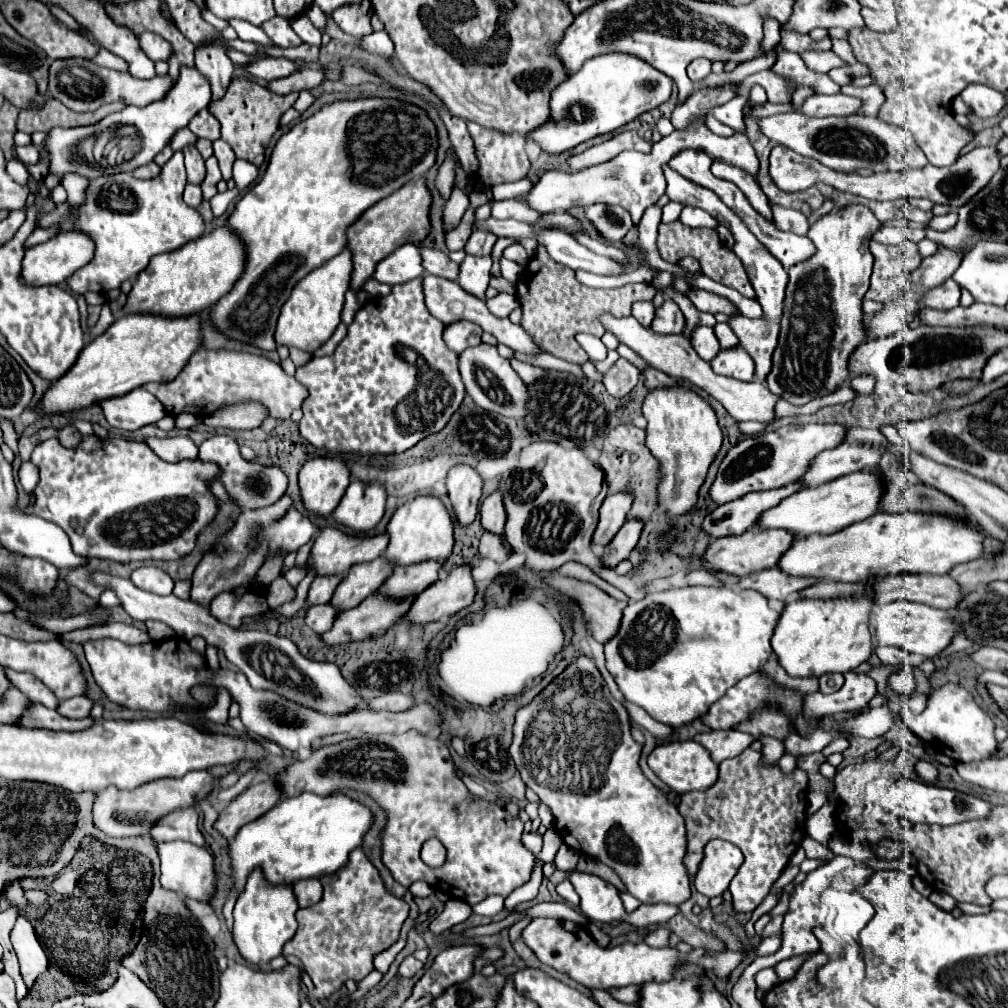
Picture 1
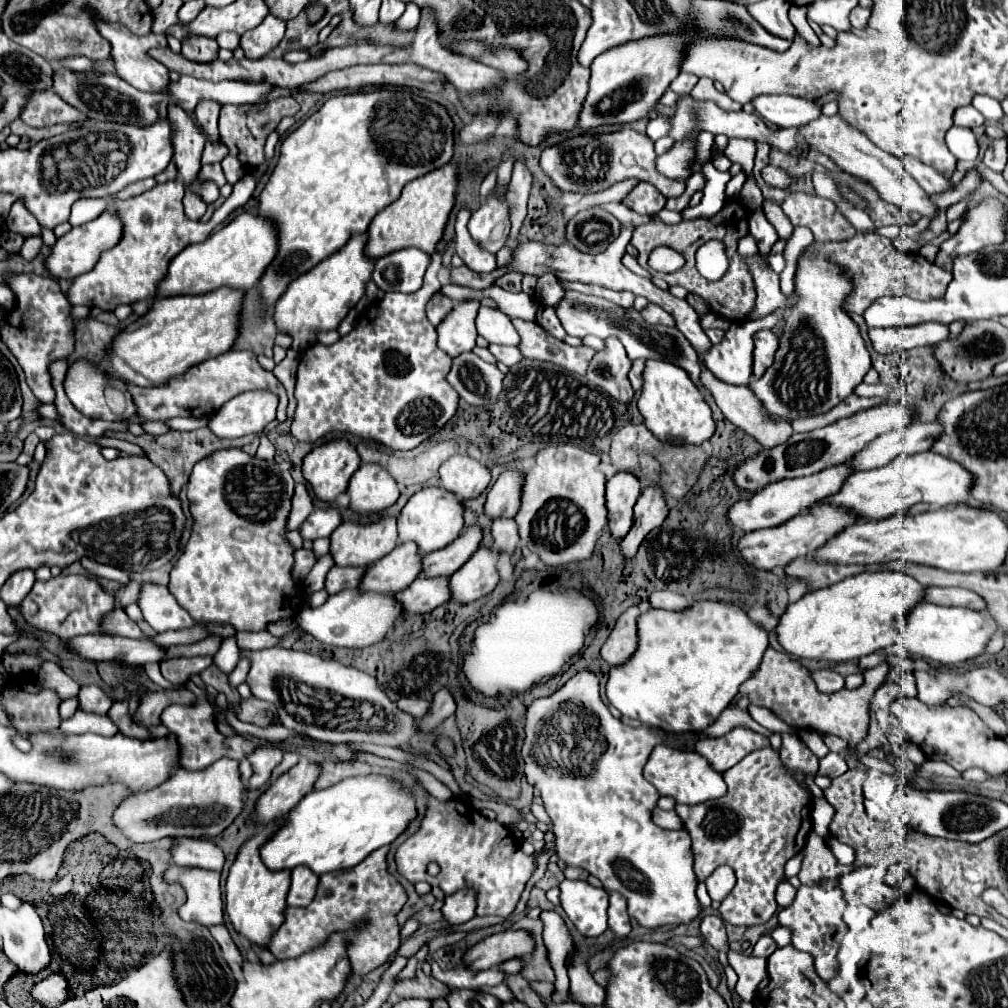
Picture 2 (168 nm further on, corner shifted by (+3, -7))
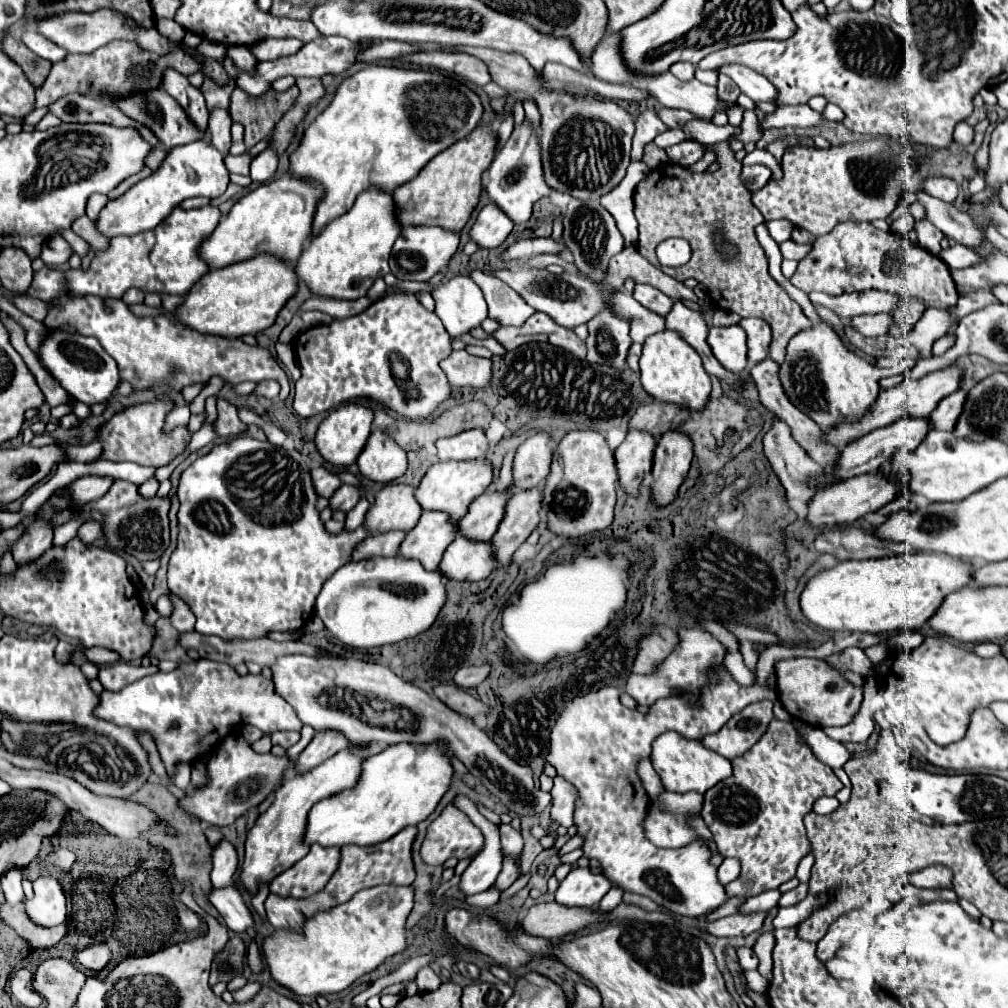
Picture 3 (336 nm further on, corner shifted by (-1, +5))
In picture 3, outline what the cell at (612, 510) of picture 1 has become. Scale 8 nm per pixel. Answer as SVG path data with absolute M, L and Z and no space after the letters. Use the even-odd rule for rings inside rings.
M629 431L627 439L615 449L615 461L619 471L619 485L629 497L639 497L639 487L645 471L653 465L655 439L643 431Z

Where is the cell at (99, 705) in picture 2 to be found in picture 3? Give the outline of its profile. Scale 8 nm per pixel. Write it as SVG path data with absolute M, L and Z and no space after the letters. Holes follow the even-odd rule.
M121 663L121 665L107 665L107 667L99 667L99 681L103 685L105 691L121 691L125 685L151 675L158 671L157 666L149 667L133 667L129 663Z

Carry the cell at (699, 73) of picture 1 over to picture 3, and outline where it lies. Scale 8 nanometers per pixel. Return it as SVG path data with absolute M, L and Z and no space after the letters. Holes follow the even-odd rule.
M679 61L679 63L675 63L669 71L671 71L677 79L681 79L681 81L689 81L689 79L693 79L695 65L693 65L693 63L683 63L683 61Z

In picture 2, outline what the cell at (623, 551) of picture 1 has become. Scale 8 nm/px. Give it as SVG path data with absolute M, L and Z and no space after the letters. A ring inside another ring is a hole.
M659 485L645 487L635 503L633 527L623 537L621 551L625 551L625 555L633 555L633 551L637 551L639 543L647 537L647 533L653 531L655 527L661 527L667 515L669 515L669 509L663 497L663 489Z

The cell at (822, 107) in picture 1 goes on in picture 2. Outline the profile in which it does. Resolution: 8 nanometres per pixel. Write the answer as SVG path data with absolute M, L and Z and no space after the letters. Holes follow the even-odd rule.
M757 95L751 99L753 109L777 127L803 127L821 115L821 107L791 95Z

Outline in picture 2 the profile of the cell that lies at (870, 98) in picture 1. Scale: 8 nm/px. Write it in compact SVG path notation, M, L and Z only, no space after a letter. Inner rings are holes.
M821 115L821 117L813 119L813 123L807 123L805 127L801 127L799 135L813 149L827 155L843 171L847 171L847 173L851 173L859 179L869 181L885 201L895 203L905 213L915 211L921 217L927 217L929 221L933 221L937 217L937 211L939 211L937 205L925 195L925 191L921 191L921 187L917 187L917 183L909 177L905 167L901 167L901 161L897 157L881 151L873 143L869 143L869 139L865 139L865 135L861 135L861 131L853 131L853 127L849 127L843 119L839 119L839 115L833 115L833 117L823 117Z

